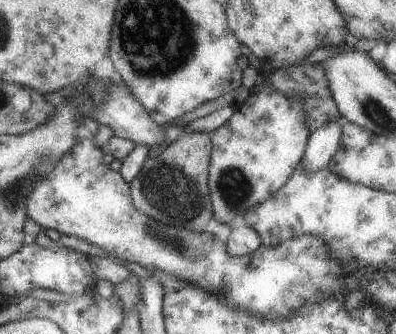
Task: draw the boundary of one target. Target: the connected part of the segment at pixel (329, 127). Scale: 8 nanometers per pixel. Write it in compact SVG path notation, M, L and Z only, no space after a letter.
M329 122L311 132L300 166L308 172L316 172L327 166L340 146L342 127L339 122Z

